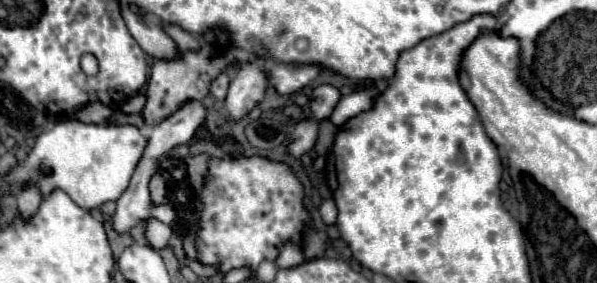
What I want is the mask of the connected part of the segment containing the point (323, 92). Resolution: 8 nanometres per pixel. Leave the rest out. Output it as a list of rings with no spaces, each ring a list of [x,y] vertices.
[[[318,86],[312,90],[312,100],[310,100],[310,112],[316,120],[326,120],[334,112],[336,104],[340,100],[340,92],[334,86]]]

